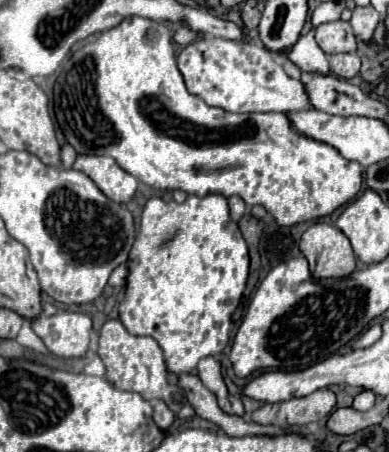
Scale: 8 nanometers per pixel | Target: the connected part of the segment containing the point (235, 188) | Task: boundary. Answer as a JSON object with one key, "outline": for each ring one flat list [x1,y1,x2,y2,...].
{"outline":[[125,18,119,26,103,32,95,42,73,52,57,72,53,112,65,140,77,154,111,156,125,172,159,190,183,190,195,196,213,192,227,198,241,196,247,206,265,206,279,226,293,226,331,214,353,200,363,182,357,162,345,160,325,142,293,132,287,114,231,114,221,108,211,108,199,96,187,92,167,26,149,18]]}

